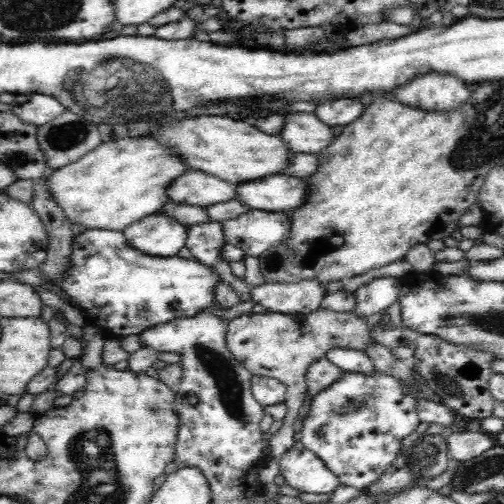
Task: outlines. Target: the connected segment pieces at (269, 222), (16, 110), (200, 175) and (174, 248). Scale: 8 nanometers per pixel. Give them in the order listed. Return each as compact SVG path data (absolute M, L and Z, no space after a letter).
M248 210L221 225L227 244L240 247L246 256L258 257L291 240L293 220L286 213Z
M38 93L17 94L11 105L11 111L21 120L38 127L54 120L65 109L57 98Z
M188 171L177 179L169 189L168 201L182 205L206 208L220 202L237 198L237 186L217 175L202 171Z
M156 212L126 226L124 237L132 247L144 254L168 258L178 255L186 246L187 225L167 212Z

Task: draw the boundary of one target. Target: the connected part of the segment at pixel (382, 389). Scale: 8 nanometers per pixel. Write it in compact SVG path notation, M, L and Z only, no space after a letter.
M342 371L340 378L312 396L310 410L303 419L300 443L324 460L340 485L366 489L396 459L402 438L421 423L417 396L410 396L410 390L383 372Z

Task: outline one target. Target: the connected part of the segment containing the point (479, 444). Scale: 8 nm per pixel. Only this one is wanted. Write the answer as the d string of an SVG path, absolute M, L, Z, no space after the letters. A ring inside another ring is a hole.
M476 428L450 433L446 439L449 457L462 463L482 456L486 450L498 444L496 436Z

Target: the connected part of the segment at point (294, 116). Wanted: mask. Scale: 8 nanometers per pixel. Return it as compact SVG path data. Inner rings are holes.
M290 112L285 116L284 126L278 135L282 135L290 151L313 155L334 144L336 135L331 127L320 122L314 113Z

